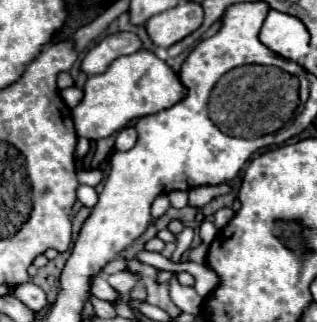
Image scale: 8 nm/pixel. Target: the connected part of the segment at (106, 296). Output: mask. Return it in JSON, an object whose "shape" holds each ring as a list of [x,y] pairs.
{"shape":[[[96,276],[94,280],[92,280],[92,294],[96,296],[96,298],[100,298],[100,300],[106,300],[106,302],[110,302],[110,304],[114,304],[114,302],[118,302],[118,298],[120,298],[120,294],[108,284],[108,280],[106,280],[106,276]]]}

